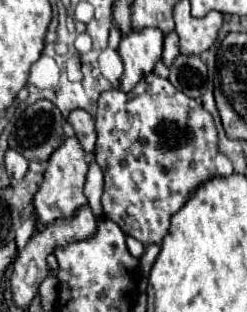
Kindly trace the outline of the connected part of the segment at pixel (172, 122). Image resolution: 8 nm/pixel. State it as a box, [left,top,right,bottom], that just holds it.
[95,73,219,245]

